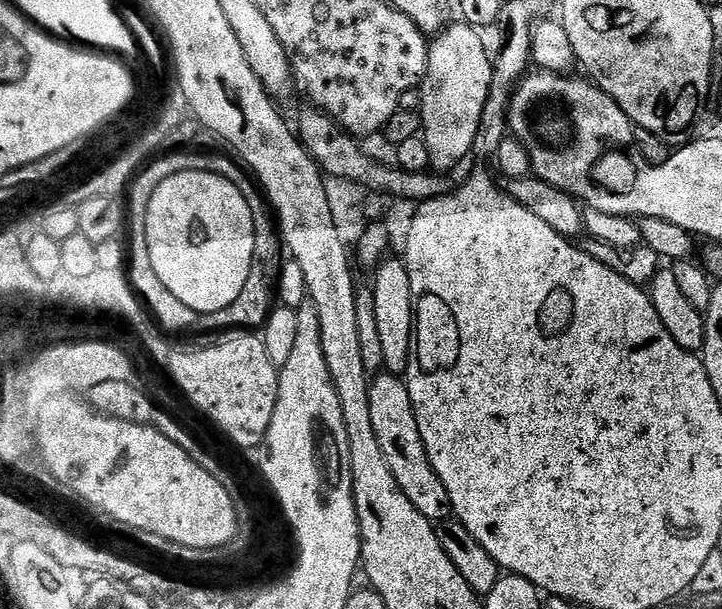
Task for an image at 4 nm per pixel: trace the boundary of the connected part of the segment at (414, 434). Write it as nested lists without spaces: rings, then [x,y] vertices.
[[[380,374],[369,383],[368,389],[374,434],[378,438],[378,446],[382,446],[382,454],[386,454],[386,462],[398,486],[402,486],[402,494],[406,494],[406,498],[414,502],[414,510],[418,510],[418,514],[422,514],[427,520],[439,522],[449,519],[453,515],[450,494],[446,494],[442,478],[438,478],[434,466],[430,466],[428,461],[407,383],[399,375]]]

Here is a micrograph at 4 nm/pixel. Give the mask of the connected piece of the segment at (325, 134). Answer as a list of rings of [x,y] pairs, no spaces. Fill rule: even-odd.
[[[307,110],[300,116],[300,128],[298,135],[308,155],[315,160],[325,177],[348,180],[351,183],[359,184],[361,189],[374,192],[384,192],[396,198],[397,201],[416,200],[423,202],[444,196],[452,191],[454,184],[444,174],[433,174],[427,172],[403,172],[399,166],[388,167],[385,163],[377,162],[364,152],[363,147],[353,137],[349,136],[343,128],[334,120],[329,120],[319,110]]]

